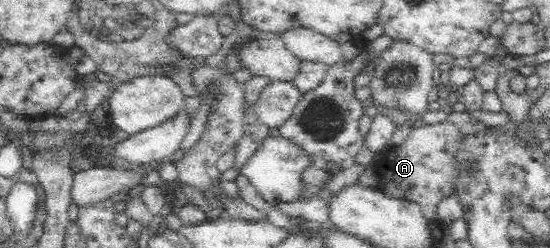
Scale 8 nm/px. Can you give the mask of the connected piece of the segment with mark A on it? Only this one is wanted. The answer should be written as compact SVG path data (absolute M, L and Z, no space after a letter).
M451 122L414 128L403 144L389 148L376 160L374 170L379 177L377 188L387 196L416 202L422 208L430 231L433 228L446 230L447 223L437 215L437 206L444 198L455 193L457 180L462 174L457 154L462 152L463 146L464 137Z

